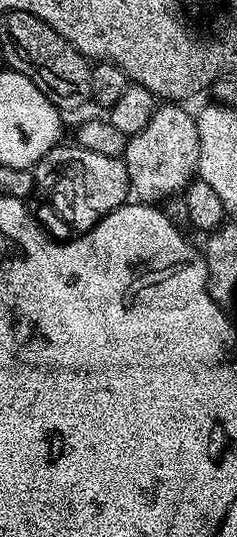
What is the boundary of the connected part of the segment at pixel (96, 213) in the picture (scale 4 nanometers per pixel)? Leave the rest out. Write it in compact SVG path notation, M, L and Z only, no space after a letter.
M79 146L64 147L51 148L43 159L45 165L56 164L60 160L60 173L52 184L52 196L56 199L56 208L61 218L70 227L76 228L72 230L77 233L88 232L99 220L106 218L106 214L129 203L128 171L121 157L94 154L94 150Z

